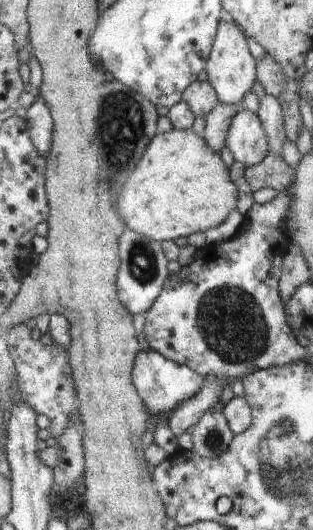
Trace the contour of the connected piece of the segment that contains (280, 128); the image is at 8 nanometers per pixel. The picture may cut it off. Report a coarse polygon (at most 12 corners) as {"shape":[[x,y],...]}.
{"shape":[[266,93],[258,113],[270,136],[271,153],[281,155],[285,109],[277,95]]}

